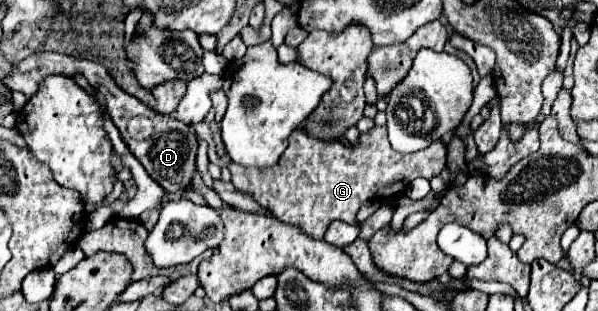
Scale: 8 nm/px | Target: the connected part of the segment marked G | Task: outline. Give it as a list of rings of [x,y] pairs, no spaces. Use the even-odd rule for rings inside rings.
[[[373,127],[369,133],[361,135],[355,147],[339,141],[323,143],[299,129],[291,133],[289,147],[281,155],[277,169],[247,169],[229,163],[229,171],[239,191],[253,195],[257,203],[269,207],[281,221],[307,229],[311,239],[323,239],[333,219],[355,223],[355,215],[365,201],[373,197],[397,199],[411,179],[433,179],[445,169],[445,163],[447,149],[441,141],[433,141],[427,149],[405,155],[391,149],[385,127]]]

